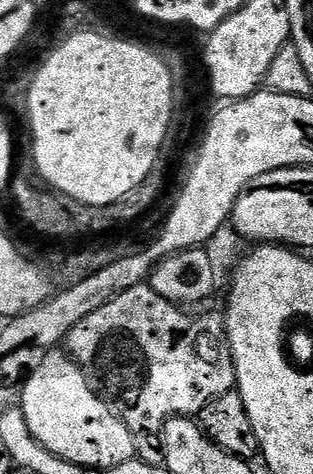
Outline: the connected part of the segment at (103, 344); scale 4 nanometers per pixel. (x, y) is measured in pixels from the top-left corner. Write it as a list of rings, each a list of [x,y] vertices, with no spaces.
[[[150,286],[130,288],[101,306],[101,310],[93,310],[89,318],[77,322],[66,338],[65,348],[71,359],[101,390],[103,399],[113,405],[136,438],[158,437],[167,420],[198,417],[209,401],[236,387],[235,363],[224,317],[190,316],[187,312],[190,311],[186,307],[161,298]]]

